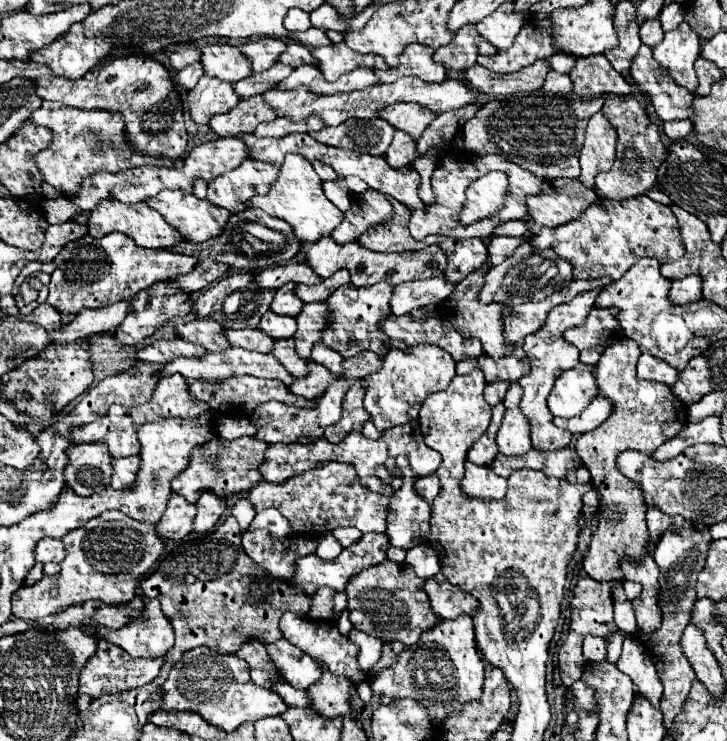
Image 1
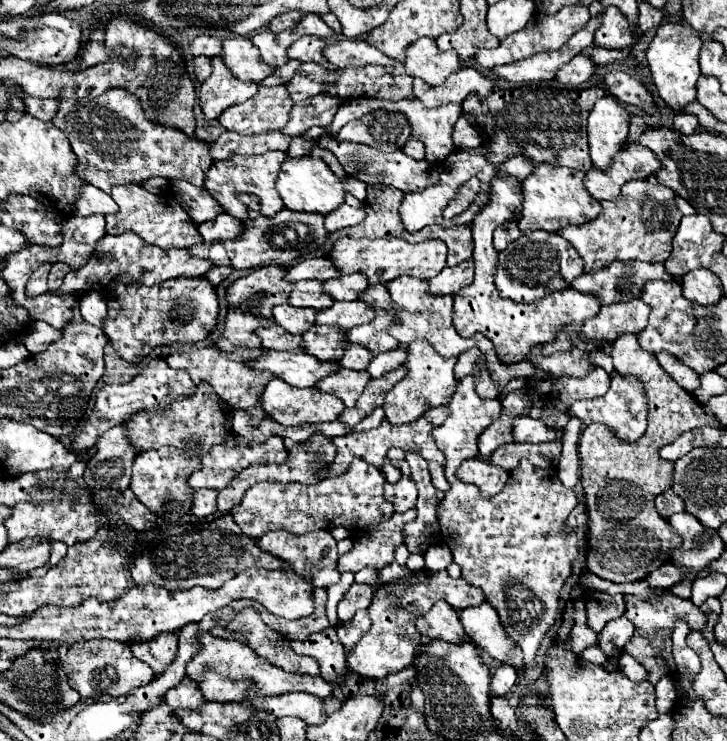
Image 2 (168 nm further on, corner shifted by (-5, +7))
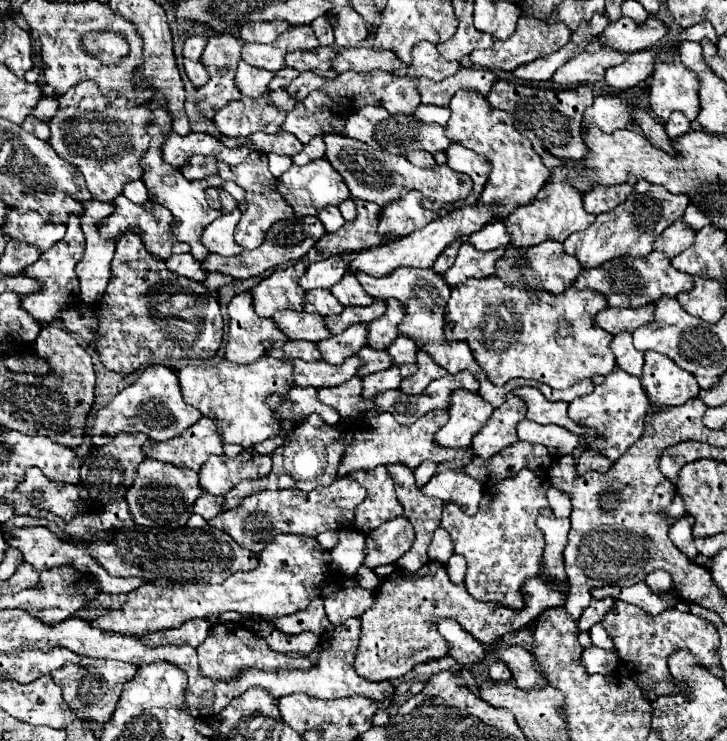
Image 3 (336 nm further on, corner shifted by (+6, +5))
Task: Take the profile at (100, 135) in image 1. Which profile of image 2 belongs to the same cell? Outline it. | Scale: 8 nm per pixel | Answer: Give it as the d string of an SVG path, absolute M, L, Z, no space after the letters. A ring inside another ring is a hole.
M110 88L94 100L62 100L52 122L68 136L78 156L76 174L106 194L110 194L112 186L140 184L152 176L168 180L182 178L194 186L202 186L204 174L212 162L210 144L190 138L178 128L162 126L146 118L138 96L124 88Z

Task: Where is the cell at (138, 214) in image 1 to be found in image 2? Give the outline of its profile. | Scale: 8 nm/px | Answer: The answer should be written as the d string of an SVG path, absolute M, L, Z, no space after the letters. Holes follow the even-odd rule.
M138 184L114 186L110 196L120 206L120 212L112 214L112 216L106 216L106 234L118 236L118 234L124 234L124 232L134 232L146 244L154 244L154 246L158 246L162 250L190 248L190 246L202 242L200 232L196 230L196 226L192 226L188 214L184 212L184 208L174 198L150 194L148 190L144 190Z

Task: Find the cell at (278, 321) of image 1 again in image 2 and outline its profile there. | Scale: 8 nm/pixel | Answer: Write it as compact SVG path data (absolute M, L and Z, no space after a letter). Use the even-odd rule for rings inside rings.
M282 304L282 306L276 306L274 320L276 320L276 324L280 324L290 334L304 334L314 326L316 310L312 310L312 308L294 308L294 306Z

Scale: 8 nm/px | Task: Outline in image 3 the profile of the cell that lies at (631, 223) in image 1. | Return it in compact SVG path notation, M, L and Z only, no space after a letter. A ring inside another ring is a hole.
M639 180L631 196L625 202L621 202L615 210L599 214L587 230L573 232L563 242L565 252L575 256L583 270L601 266L603 262L621 256L649 256L653 252L653 242L663 234L665 228L669 228L683 216L687 204L689 198L685 194L671 194L665 188Z

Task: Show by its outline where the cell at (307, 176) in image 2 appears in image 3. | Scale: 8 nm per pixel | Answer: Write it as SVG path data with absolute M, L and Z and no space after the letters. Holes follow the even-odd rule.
M325 158L313 160L301 168L293 164L283 176L277 178L277 190L291 204L295 216L317 216L321 208L339 206L343 200L347 200L351 196L349 188L341 180L341 176L331 168L331 164Z

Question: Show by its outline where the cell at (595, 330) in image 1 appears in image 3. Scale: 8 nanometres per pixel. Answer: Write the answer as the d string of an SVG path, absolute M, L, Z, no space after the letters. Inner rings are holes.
M653 304L641 308L605 308L597 312L595 326L615 336L619 332L633 332L635 328L651 320L653 320Z

